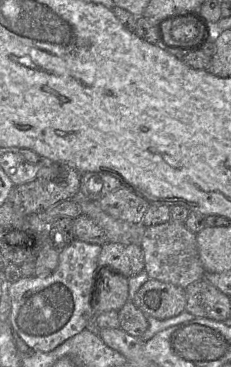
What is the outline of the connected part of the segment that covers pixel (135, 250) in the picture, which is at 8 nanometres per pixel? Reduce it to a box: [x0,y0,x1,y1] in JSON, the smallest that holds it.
[98,242,144,278]

